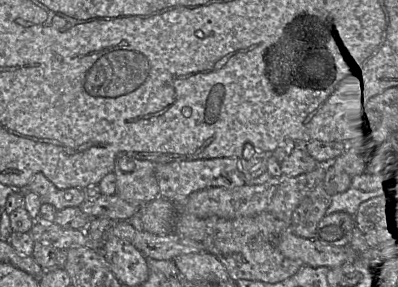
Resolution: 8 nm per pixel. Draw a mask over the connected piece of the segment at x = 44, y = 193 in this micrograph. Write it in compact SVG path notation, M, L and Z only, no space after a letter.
M38 173L32 178L25 191L38 194L42 203L51 204L57 211L67 207L80 207L86 200L85 189L59 189L42 173Z

